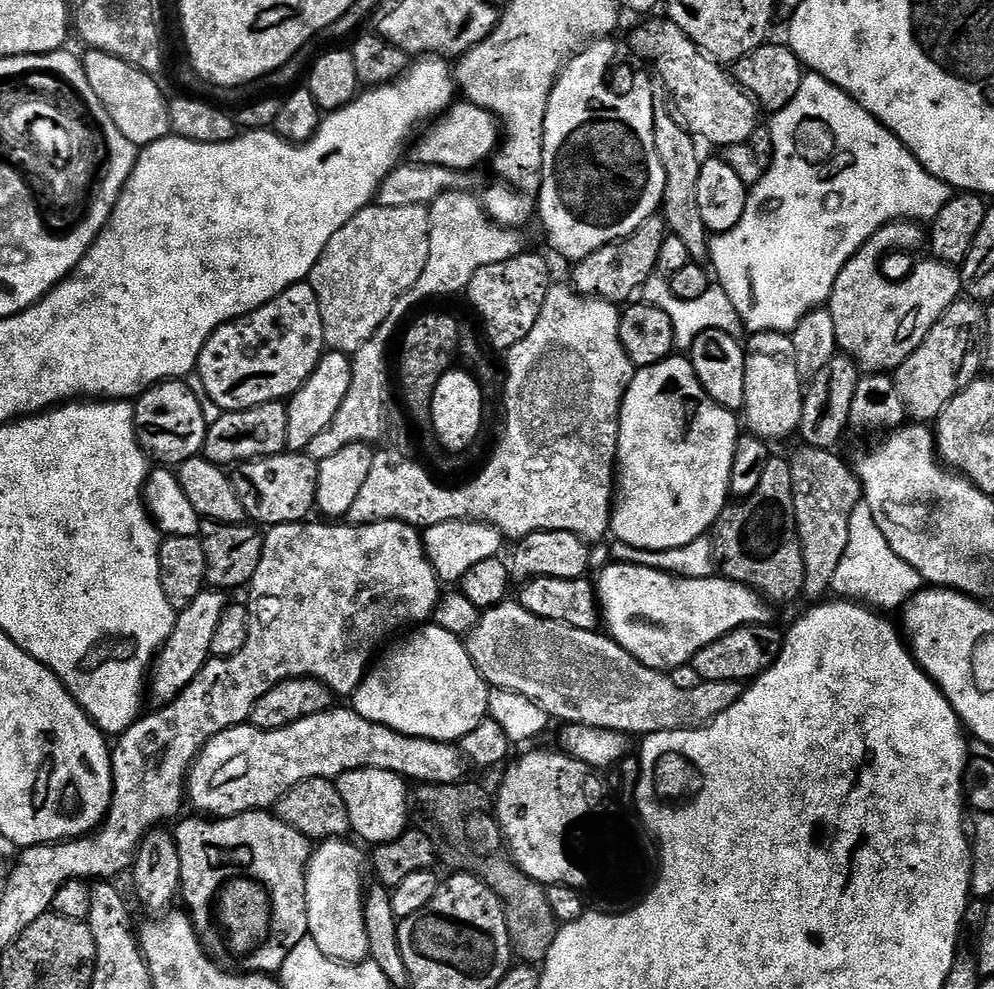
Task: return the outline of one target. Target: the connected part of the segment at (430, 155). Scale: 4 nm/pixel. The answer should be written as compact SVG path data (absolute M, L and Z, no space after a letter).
M456 102L444 115L436 117L419 133L418 139L411 145L410 156L412 152L411 159L418 164L442 166L451 172L467 174L483 160L484 163L491 161L501 139L500 121L494 113L487 112L477 104Z

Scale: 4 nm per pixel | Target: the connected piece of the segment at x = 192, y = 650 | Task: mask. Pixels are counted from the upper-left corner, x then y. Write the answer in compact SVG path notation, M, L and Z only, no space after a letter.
M205 590L194 598L185 608L179 609L176 627L172 629L170 638L163 648L156 653L155 661L150 669L150 700L153 705L163 706L174 702L190 682L202 670L204 663L212 656L210 642L218 631L218 622L222 622L222 614L230 600L220 590Z

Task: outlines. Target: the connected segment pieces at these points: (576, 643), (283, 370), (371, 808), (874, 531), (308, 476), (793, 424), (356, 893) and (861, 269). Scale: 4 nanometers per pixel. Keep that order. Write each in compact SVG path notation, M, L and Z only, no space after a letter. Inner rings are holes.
M518 602L510 603L496 604L481 615L478 626L474 626L472 633L466 637L468 653L474 662L474 666L483 674L484 680L489 686L517 692L534 702L538 702L538 706L542 706L542 710L546 710L553 721L560 720L559 722L564 724L585 724L602 730L623 732L629 738L635 737L634 735L637 738L643 738L650 735L651 732L673 732L674 730L686 730L687 728L702 728L714 718L718 718L718 714L722 714L722 710L730 710L730 706L734 706L734 702L738 702L742 688L737 682L704 682L695 687L694 690L681 690L679 687L674 686L674 682L671 681L667 671L651 669L650 666L643 665L638 658L632 657L609 635L601 634L599 636L599 631L596 630L578 630L574 626L566 626L562 622L550 622L546 618L538 618L534 614L530 614Z
M301 282L290 286L258 310L245 316L237 316L215 332L206 342L200 355L198 371L206 393L225 412L237 412L247 408L257 408L263 404L287 401L310 378L324 355L324 331L322 330L322 310L311 284Z
M363 768L342 774L335 781L335 786L342 794L342 802L346 802L352 832L364 840L369 840L369 845L390 842L409 827L410 788L403 776L386 770Z
M863 502L857 504L850 517L849 545L835 571L831 591L837 597L859 602L873 610L900 610L921 588L918 570L914 570L910 562L898 558L898 554L894 554L890 542L886 542L886 534L878 530L878 522L874 522L870 506Z
M283 452L239 465L231 473L232 485L238 498L242 498L249 521L260 526L298 524L307 521L316 508L319 469L319 463L311 460L307 453Z
M758 332L746 340L746 398L742 416L748 419L747 431L762 440L775 442L795 433L800 426L805 385L794 358L794 342L783 332Z
M347 839L326 840L315 845L310 859L308 859L308 873L306 874L306 918L308 919L308 936L314 942L318 942L318 950L326 954L328 959L337 960L339 964L360 964L369 959L368 939L366 938L366 922L364 921L364 898L366 895L366 883L364 884L363 872L366 872L366 856L359 852L352 844L347 844Z
M895 220L882 226L853 254L834 282L827 310L834 318L836 347L843 355L852 357L864 374L888 374L930 334L937 313L954 300L961 299L959 271L940 260L921 259L912 273L898 286L880 273L880 261L890 252L912 252L926 240L926 232L915 220ZM896 292L912 292L912 304L924 312L896 312Z

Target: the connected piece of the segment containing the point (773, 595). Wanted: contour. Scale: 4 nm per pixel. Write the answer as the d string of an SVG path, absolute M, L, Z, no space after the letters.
M784 458L768 460L758 482L758 490L743 497L737 504L740 505L736 512L732 506L723 508L710 532L719 575L745 584L776 606L800 600L804 590L803 556L796 527L789 461Z

